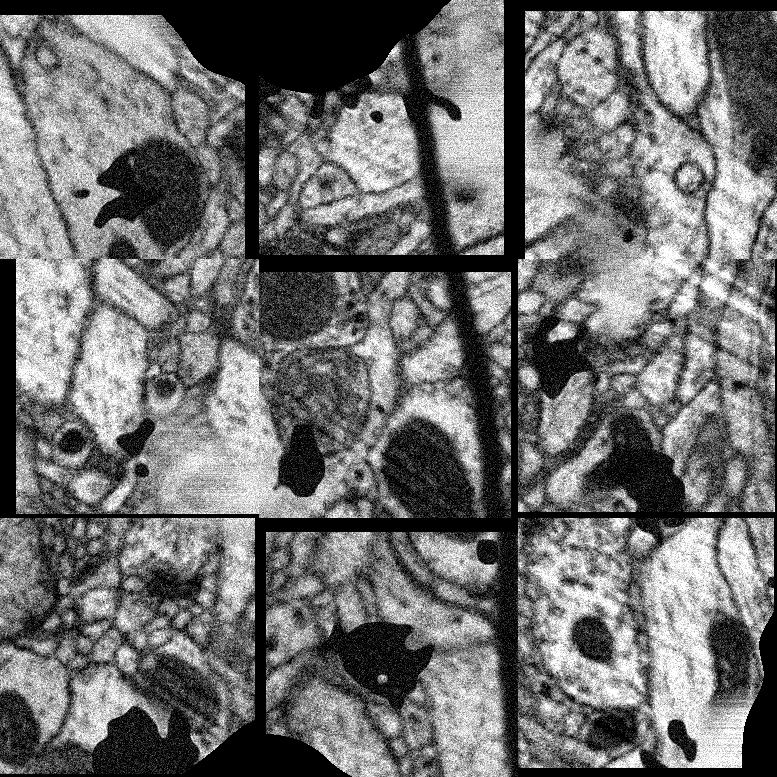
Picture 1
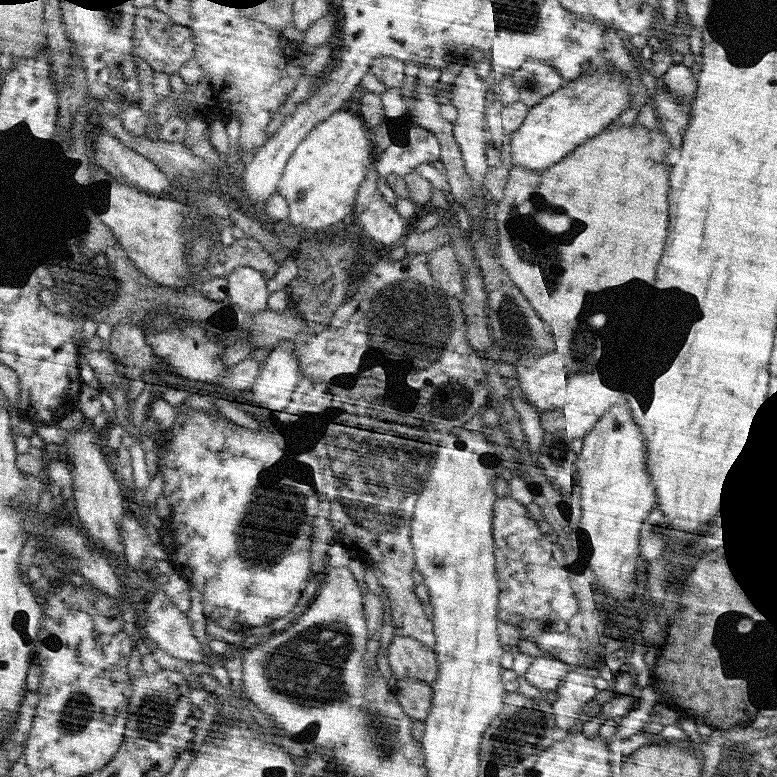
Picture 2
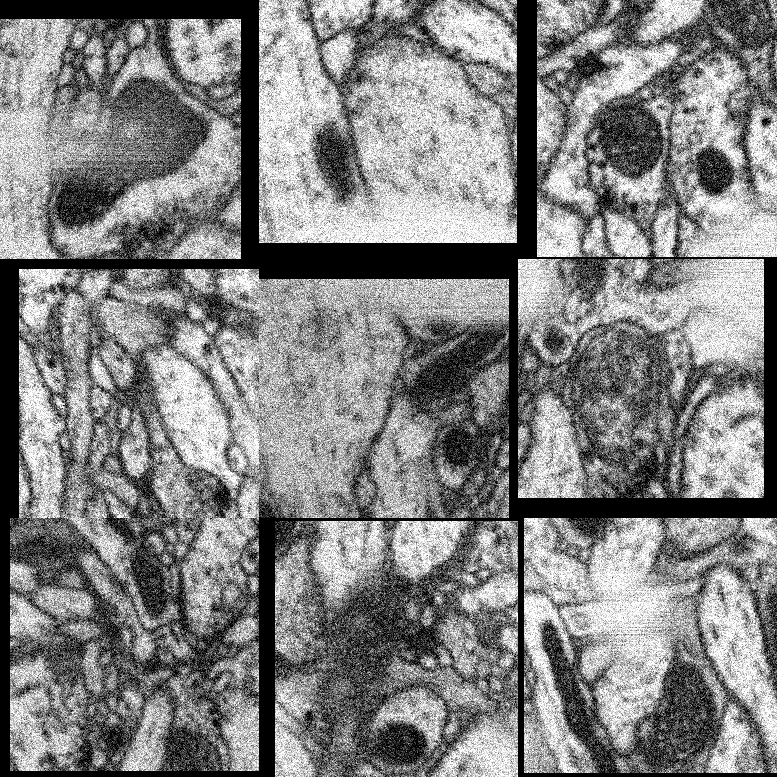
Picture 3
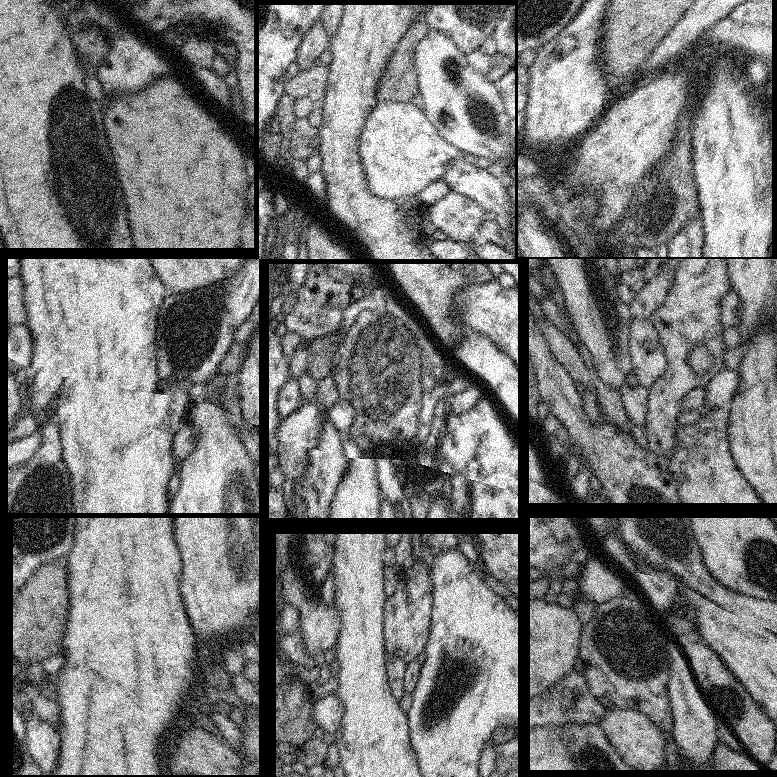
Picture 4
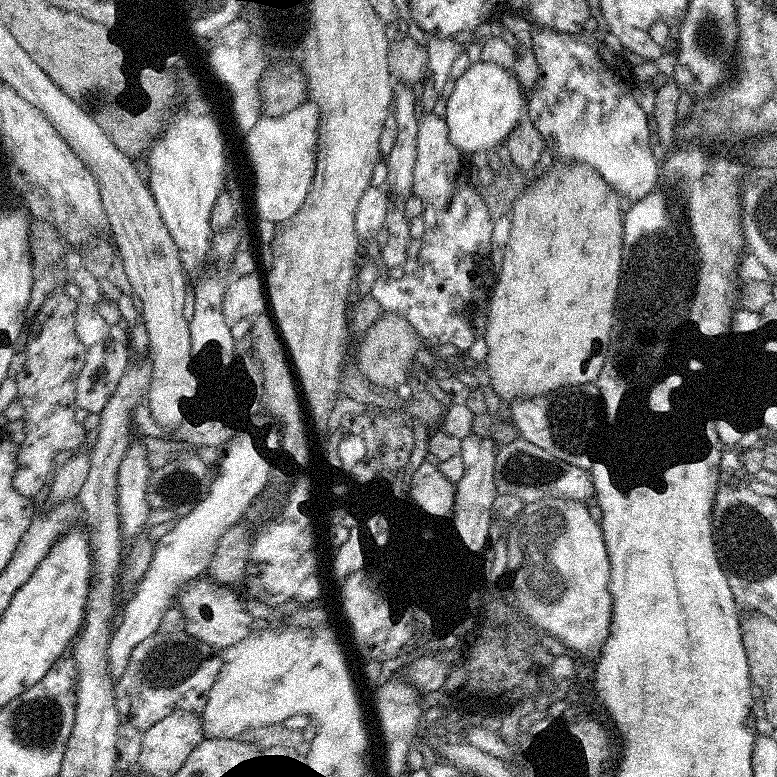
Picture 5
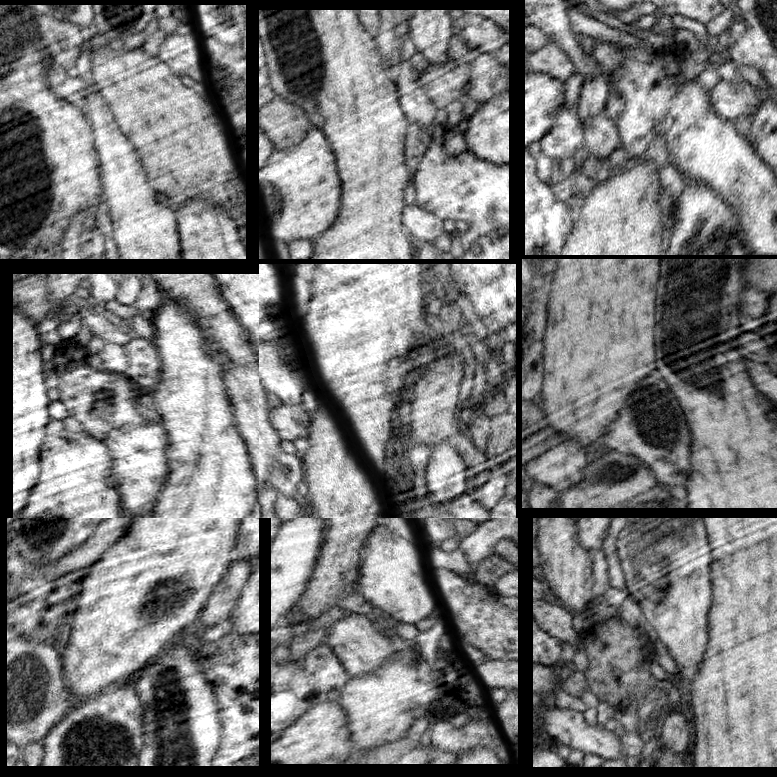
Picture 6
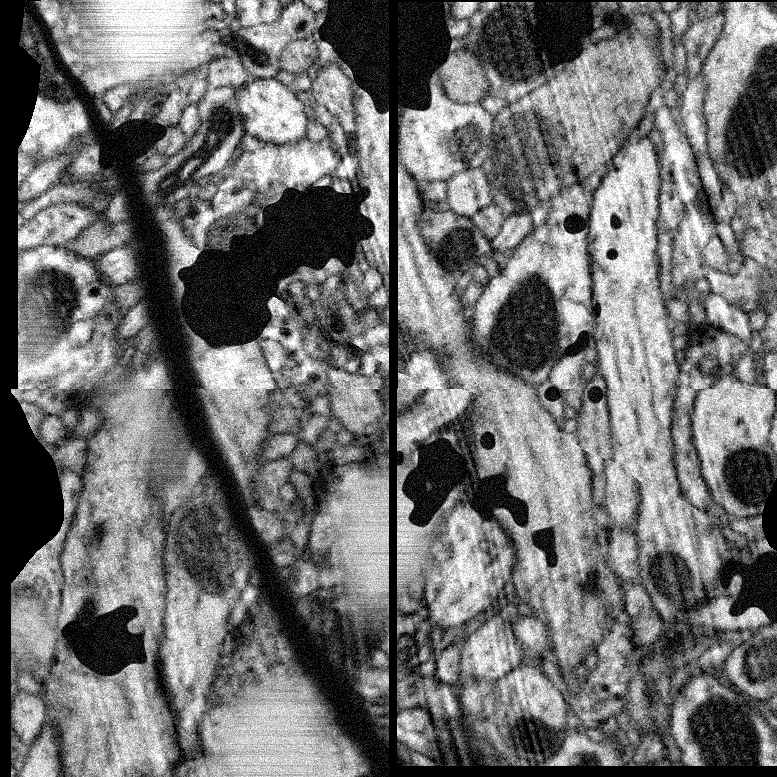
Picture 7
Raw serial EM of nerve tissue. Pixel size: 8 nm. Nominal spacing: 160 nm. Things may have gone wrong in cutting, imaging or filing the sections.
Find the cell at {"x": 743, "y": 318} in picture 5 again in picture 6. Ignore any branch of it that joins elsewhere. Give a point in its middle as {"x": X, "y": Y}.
{"x": 754, "y": 303}

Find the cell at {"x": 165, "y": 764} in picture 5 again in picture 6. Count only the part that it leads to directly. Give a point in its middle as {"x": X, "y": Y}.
{"x": 313, "y": 747}

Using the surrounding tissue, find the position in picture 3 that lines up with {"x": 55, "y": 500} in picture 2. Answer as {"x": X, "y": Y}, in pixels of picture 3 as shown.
{"x": 201, "y": 700}

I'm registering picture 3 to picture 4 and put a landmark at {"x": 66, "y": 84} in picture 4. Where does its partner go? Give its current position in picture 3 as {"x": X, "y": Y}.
{"x": 313, "y": 93}

